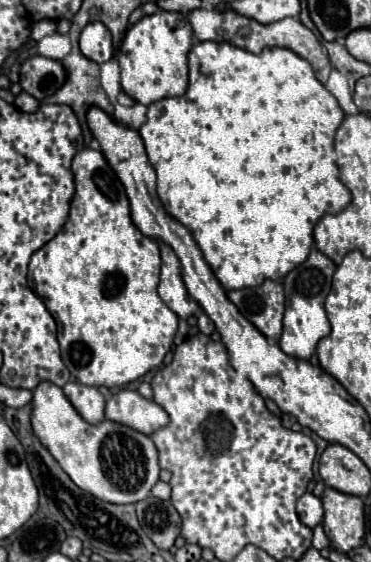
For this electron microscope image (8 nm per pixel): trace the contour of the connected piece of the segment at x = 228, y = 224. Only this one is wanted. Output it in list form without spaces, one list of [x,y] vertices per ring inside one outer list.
[[[202,41],[194,45],[188,53],[188,67],[190,67],[190,81],[188,89],[180,97],[166,97],[148,107],[146,123],[140,127],[140,135],[146,145],[148,159],[152,167],[158,173],[158,197],[166,209],[168,215],[172,215],[176,221],[180,221],[196,239],[196,243],[202,249],[202,255],[206,263],[212,267],[214,275],[218,277],[220,285],[226,291],[244,289],[244,287],[258,287],[262,281],[282,281],[290,269],[300,265],[312,247],[312,229],[320,217],[326,213],[340,213],[350,203],[350,191],[342,185],[338,179],[338,167],[336,167],[336,153],[334,153],[334,135],[338,125],[344,119],[342,109],[338,107],[338,101],[334,95],[316,79],[314,69],[306,59],[296,55],[290,49],[282,47],[266,47],[262,53],[250,53],[246,49],[240,49],[230,43],[216,43],[216,41]]]

